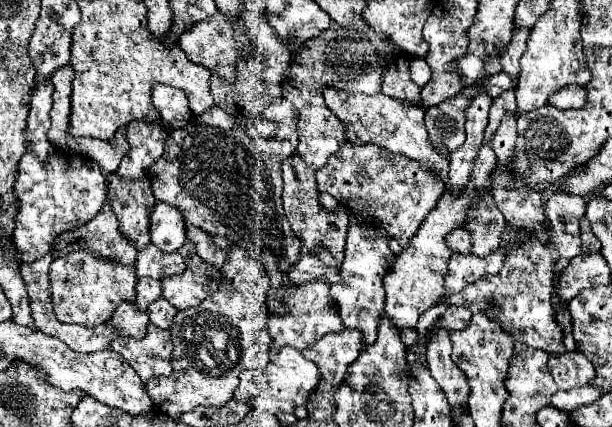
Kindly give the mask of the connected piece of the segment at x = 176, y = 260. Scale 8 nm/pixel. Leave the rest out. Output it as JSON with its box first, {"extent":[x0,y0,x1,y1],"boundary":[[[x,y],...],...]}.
{"extent":[136,243,194,279],"boundary":[[[186,243],[182,249],[174,253],[164,253],[158,247],[148,245],[144,251],[138,251],[136,259],[136,275],[138,277],[152,277],[152,279],[164,279],[170,275],[184,273],[184,263],[188,255],[194,253],[192,243]]]}

